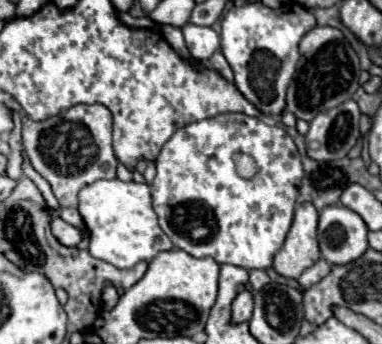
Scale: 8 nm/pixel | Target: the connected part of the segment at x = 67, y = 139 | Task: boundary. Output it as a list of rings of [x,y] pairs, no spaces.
[[[77,104],[65,114],[23,124],[23,146],[33,168],[51,184],[61,208],[77,206],[81,186],[101,178],[115,178],[117,158],[111,148],[111,112],[103,104]]]

